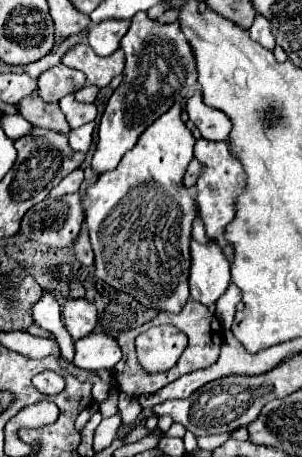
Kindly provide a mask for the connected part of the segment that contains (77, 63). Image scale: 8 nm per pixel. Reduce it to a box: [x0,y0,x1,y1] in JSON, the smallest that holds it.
[61,43,125,87]

